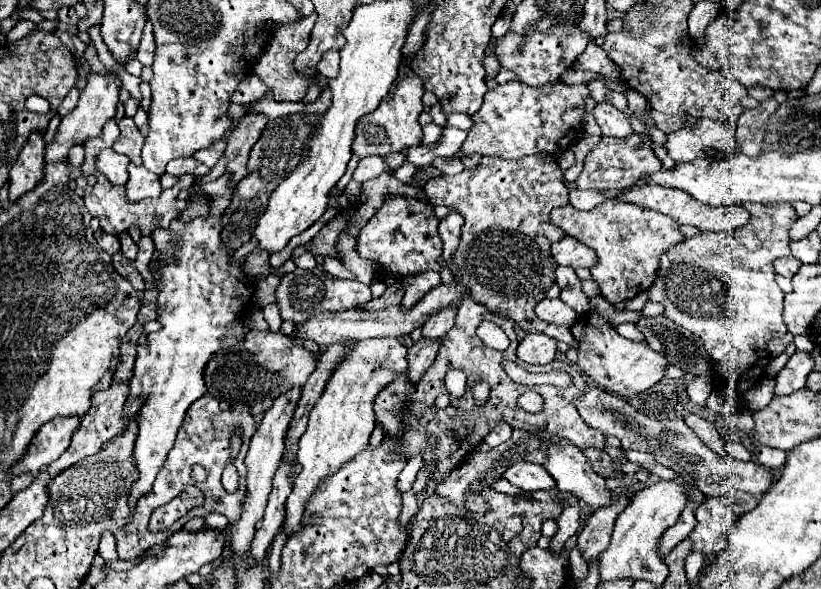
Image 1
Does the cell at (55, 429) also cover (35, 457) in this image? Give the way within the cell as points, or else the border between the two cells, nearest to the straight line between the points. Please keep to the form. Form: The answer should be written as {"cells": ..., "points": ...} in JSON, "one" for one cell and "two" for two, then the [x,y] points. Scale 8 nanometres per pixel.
{"cells":"one","points":[[52,448]]}

